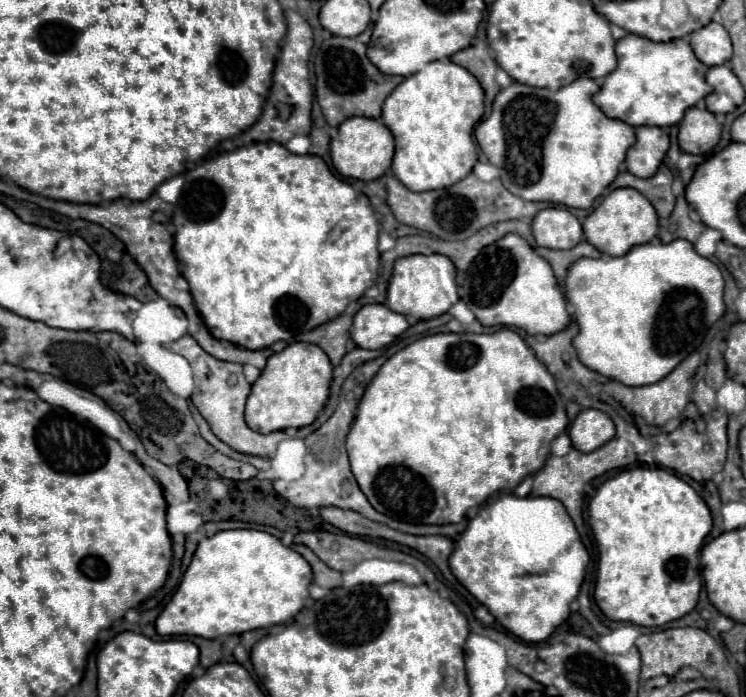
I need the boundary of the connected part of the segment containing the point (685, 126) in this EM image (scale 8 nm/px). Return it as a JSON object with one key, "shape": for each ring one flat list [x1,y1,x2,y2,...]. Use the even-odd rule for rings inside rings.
{"shape":[[689,108,679,124,679,146,689,154,709,154,721,138,721,124,707,110]]}

